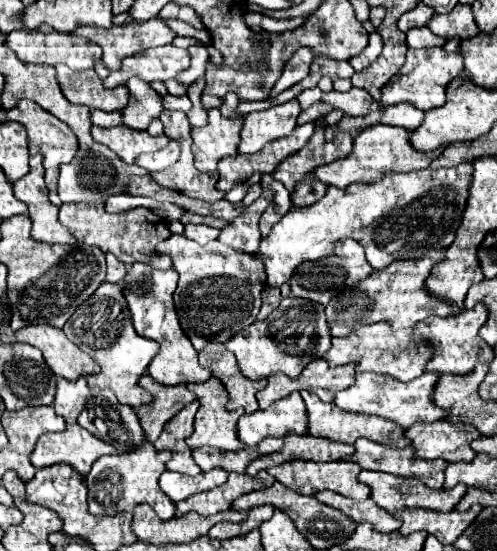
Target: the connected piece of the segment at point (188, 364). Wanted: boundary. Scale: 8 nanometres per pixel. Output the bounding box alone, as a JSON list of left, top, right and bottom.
[120,262,212,386]

